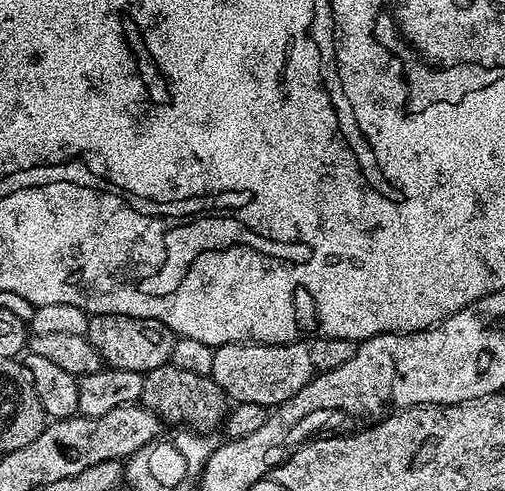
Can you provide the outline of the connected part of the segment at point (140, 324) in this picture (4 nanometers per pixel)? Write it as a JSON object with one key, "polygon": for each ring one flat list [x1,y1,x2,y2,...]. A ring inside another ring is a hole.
{"polygon":[[90,315,85,336,95,345,104,364,112,369,148,373,166,366,173,358,178,336,163,321,126,315]]}

